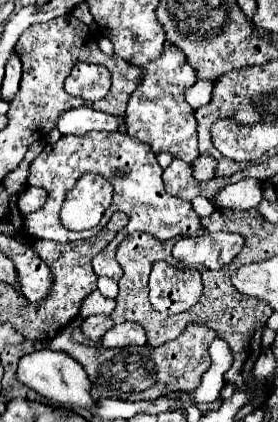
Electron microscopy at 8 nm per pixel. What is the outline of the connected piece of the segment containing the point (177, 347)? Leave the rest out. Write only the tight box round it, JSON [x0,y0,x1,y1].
[50,317,216,403]

